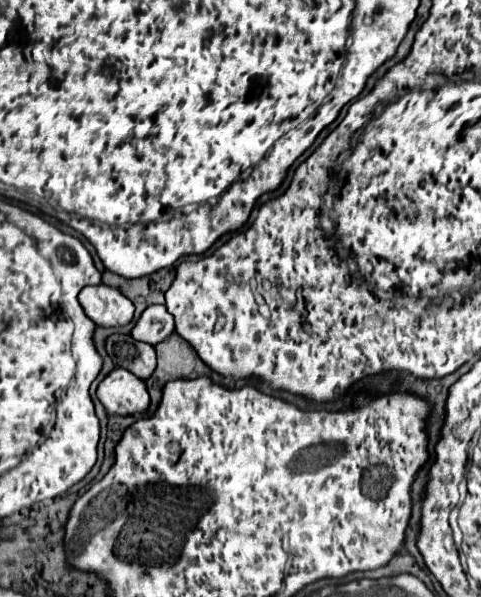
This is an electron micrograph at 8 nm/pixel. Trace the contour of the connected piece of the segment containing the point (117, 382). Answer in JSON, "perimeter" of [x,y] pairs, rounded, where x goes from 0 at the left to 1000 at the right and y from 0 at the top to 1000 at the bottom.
{"perimeter":[[[239,615],[202,648],[202,665],[231,695],[281,695],[310,685],[310,658],[301,638],[264,625],[264,618]]]}

